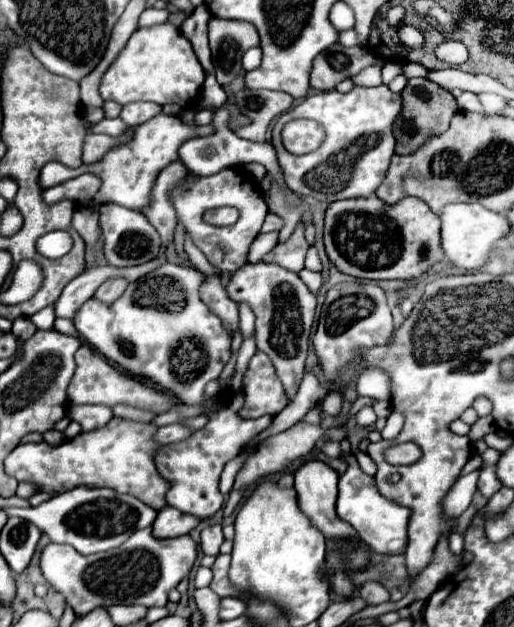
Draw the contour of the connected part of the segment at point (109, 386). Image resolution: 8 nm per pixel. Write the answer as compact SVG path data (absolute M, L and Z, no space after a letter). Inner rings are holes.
M80 347L76 351L76 371L74 377L70 381L67 388L67 399L71 405L106 405L106 407L114 407L118 403L130 405L130 407L138 407L138 409L148 409L152 413L164 413L172 407L174 399L168 393L158 393L156 389L150 389L142 383L138 383L136 379L132 379L128 373L122 373L120 369L112 367L102 355L98 355L98 351L90 349L90 347Z

